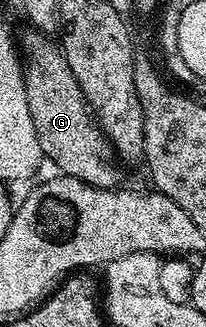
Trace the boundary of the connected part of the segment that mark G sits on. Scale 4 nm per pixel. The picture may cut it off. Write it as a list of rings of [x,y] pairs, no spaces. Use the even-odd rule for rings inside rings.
[[[28,31],[24,37],[24,49],[22,45],[22,68],[24,70],[24,86],[26,87],[26,103],[30,103],[30,119],[34,119],[34,131],[38,135],[38,143],[42,147],[45,158],[50,162],[53,161],[57,165],[59,172],[65,177],[73,177],[82,183],[90,183],[99,189],[114,189],[121,184],[120,181],[124,177],[121,162],[114,156],[114,150],[108,138],[104,136],[100,126],[96,124],[96,119],[92,115],[92,110],[88,107],[88,101],[84,98],[82,87],[78,83],[78,79],[74,79],[74,71],[70,71],[70,63],[66,63],[64,58],[64,51],[60,48],[59,44],[51,36],[37,33],[35,31]]]

